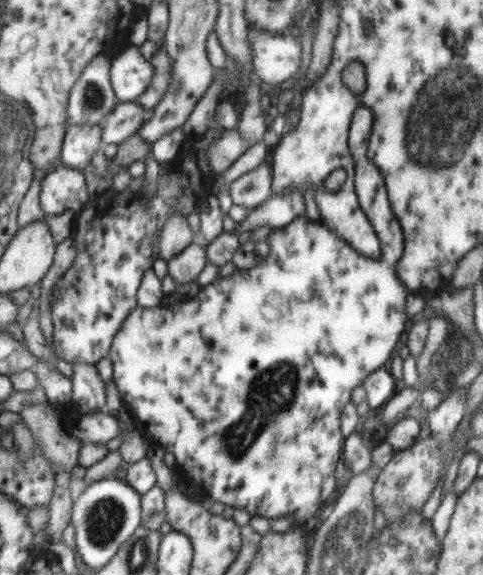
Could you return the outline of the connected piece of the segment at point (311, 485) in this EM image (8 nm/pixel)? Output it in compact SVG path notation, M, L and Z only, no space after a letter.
M368 108L357 109L352 114L348 150L355 164L353 182L356 185L357 200L380 237L381 256L378 259L369 259L366 255L361 255L329 227L324 226L321 222L308 219L305 214L300 215L286 226L269 233L265 240L266 244L270 246L270 251L256 266L249 269L235 269L235 272L228 276L216 277L214 281L204 285L194 298L186 300L184 304L178 302L167 308L137 306L128 317L125 317L124 324L113 337L107 355L113 368L111 381L114 382L114 386L119 392L120 402L124 402L130 407L128 414L134 421L135 430L146 437L152 436L165 453L173 456L174 464L184 470L184 474L190 478L190 482L206 492L211 502L222 502L226 506L244 510L250 516L262 516L268 520L286 516L293 526L307 524L309 518L312 518L321 507L320 484L324 478L330 476L330 472L336 468L336 462L340 458L340 448L342 448L344 438L340 434L341 420L338 418L341 418L342 409L350 400L352 388L361 386L371 372L378 370L380 366L384 366L390 360L390 356L396 350L396 344L406 328L404 306L406 306L408 294L406 294L405 285L398 280L397 273L390 272L401 256L403 236L398 221L390 210L382 175L376 166L365 157L371 124L372 116Z

